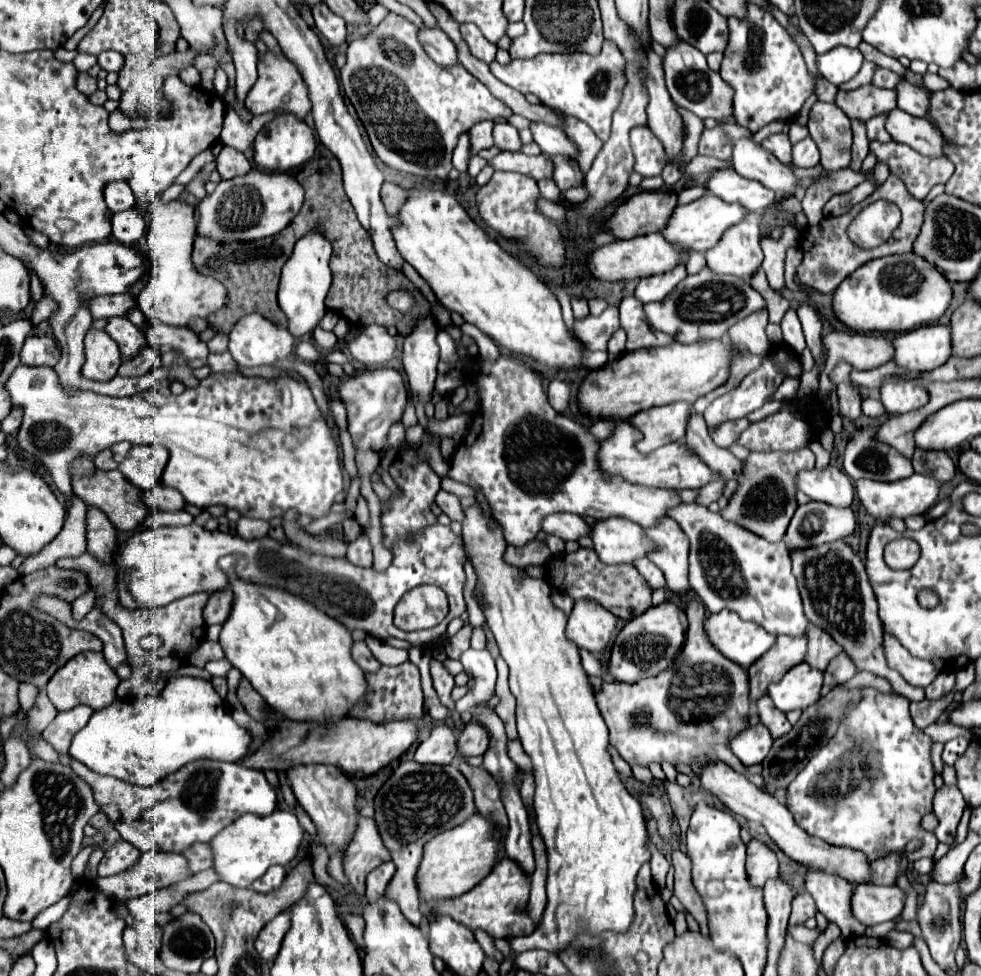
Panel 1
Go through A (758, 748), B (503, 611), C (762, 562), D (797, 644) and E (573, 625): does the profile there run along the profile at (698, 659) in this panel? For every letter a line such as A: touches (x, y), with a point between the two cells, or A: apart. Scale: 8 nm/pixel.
A: touches (737, 735)
B: touches (601, 716)
C: touches (701, 602)
D: touches (749, 687)
E: apart

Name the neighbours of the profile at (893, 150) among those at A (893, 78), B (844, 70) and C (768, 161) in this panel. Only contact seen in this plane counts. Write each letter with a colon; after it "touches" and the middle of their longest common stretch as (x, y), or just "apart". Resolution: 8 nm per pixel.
A: apart
B: apart
C: apart

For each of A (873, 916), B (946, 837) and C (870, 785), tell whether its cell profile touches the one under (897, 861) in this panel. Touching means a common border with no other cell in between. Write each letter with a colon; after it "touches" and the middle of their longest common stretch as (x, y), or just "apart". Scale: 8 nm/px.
A: touches (883, 885)
B: apart
C: touches (889, 855)

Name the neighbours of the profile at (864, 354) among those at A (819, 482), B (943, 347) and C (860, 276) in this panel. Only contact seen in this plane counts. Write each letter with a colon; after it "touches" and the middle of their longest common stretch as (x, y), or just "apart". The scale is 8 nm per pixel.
A: apart
B: touches (891, 348)
C: touches (867, 333)

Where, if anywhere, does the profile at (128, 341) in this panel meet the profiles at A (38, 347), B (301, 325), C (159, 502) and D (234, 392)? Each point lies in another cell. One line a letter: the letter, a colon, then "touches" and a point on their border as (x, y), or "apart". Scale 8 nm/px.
A: apart
B: apart
C: apart
D: apart

